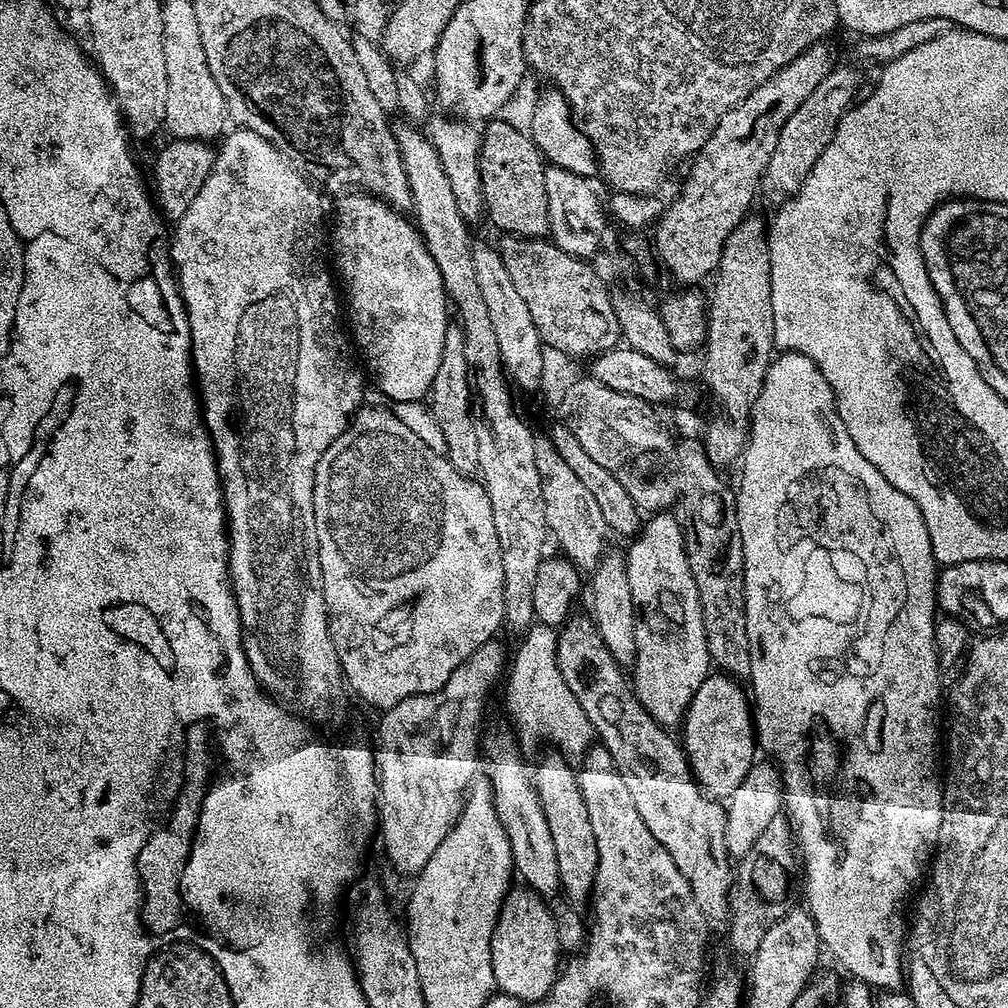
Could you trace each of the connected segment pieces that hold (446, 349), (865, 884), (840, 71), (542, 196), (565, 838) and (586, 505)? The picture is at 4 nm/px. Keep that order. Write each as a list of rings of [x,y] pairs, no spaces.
[[[450,324],[447,328],[442,348],[442,362],[439,364],[434,382],[429,388],[428,402],[432,404],[432,412],[447,445],[444,448],[448,459],[461,472],[475,473],[480,464],[471,411],[472,387],[466,362],[464,331],[459,325]]]
[[[784,350],[773,359],[768,365],[768,373],[764,379],[762,390],[756,399],[756,405],[752,408],[752,418],[748,429],[748,443],[744,445],[744,455],[740,468],[740,488],[738,484],[738,495],[736,497],[736,512],[740,516],[740,533],[742,534],[742,546],[746,557],[746,587],[748,590],[748,623],[754,633],[754,672],[760,675],[760,708],[764,713],[758,716],[758,744],[761,749],[769,752],[771,759],[778,765],[784,782],[784,805],[790,823],[794,829],[799,855],[802,857],[802,882],[804,878],[804,896],[808,899],[807,911],[811,912],[816,925],[818,926],[820,939],[823,947],[828,948],[836,955],[836,960],[849,972],[849,977],[860,980],[862,983],[871,986],[876,990],[896,990],[905,983],[906,972],[902,967],[902,949],[906,944],[906,920],[900,917],[903,910],[903,900],[907,898],[908,891],[919,882],[925,879],[930,868],[930,861],[937,851],[940,843],[940,827],[942,826],[942,814],[944,813],[944,788],[942,780],[936,777],[936,747],[942,744],[942,728],[940,732],[940,712],[936,707],[940,704],[940,671],[936,661],[936,622],[938,619],[938,601],[936,598],[936,582],[938,579],[938,561],[932,553],[930,534],[926,530],[926,522],[918,510],[918,506],[907,496],[902,494],[894,485],[879,472],[868,459],[854,446],[854,438],[850,438],[850,430],[846,422],[842,422],[840,411],[836,405],[836,393],[832,391],[830,382],[822,374],[822,370],[806,354]]]
[[[837,66],[822,78],[822,82],[818,82],[818,86],[814,86],[814,90],[810,90],[806,102],[786,118],[786,126],[782,126],[782,134],[778,134],[778,146],[774,146],[774,154],[764,172],[765,185],[769,184],[774,191],[783,194],[794,194],[800,189],[800,183],[806,174],[810,174],[814,162],[818,162],[822,150],[826,150],[832,140],[838,122],[857,99],[856,87],[859,84],[860,76],[854,69]]]
[[[492,118],[487,121],[486,126],[483,125],[480,146],[480,174],[481,174],[481,188],[484,191],[484,206],[487,215],[492,215],[492,220],[500,228],[504,229],[507,233],[517,234],[520,236],[539,236],[541,238],[549,235],[549,222],[547,210],[547,196],[546,196],[546,174],[544,169],[546,167],[545,157],[539,148],[536,147],[536,141],[532,139],[527,131],[524,132],[520,128],[515,128],[508,120],[500,120],[501,118]]]
[[[564,752],[552,753],[535,769],[536,792],[550,822],[550,834],[554,838],[554,852],[558,854],[558,874],[561,889],[568,888],[568,896],[576,904],[588,904],[598,870],[598,842],[594,838],[594,826],[590,826],[590,810],[586,810],[584,795],[580,789],[577,769],[571,768],[569,757]]]
[[[537,431],[534,434],[534,460],[542,478],[543,504],[549,531],[565,544],[563,553],[581,571],[590,572],[598,565],[606,545],[606,536],[610,534],[608,519],[586,482],[582,482],[566,460],[558,454],[551,433]]]

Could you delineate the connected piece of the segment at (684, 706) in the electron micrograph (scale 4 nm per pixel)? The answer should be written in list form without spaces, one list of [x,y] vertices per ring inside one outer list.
[[[657,511],[655,514],[649,515],[643,521],[642,527],[636,533],[632,544],[626,548],[626,559],[628,562],[628,577],[630,578],[630,594],[634,598],[634,606],[636,607],[636,663],[634,671],[636,671],[636,680],[634,676],[634,691],[640,699],[640,705],[655,718],[658,723],[664,725],[665,728],[672,730],[683,721],[684,714],[687,712],[690,702],[694,698],[694,694],[698,690],[698,686],[702,686],[704,677],[710,672],[710,657],[708,655],[708,643],[706,642],[706,634],[704,633],[704,623],[702,622],[702,610],[698,606],[696,598],[696,583],[694,582],[694,574],[690,570],[690,562],[688,561],[688,551],[684,549],[684,529],[681,521],[671,516],[672,512]]]

